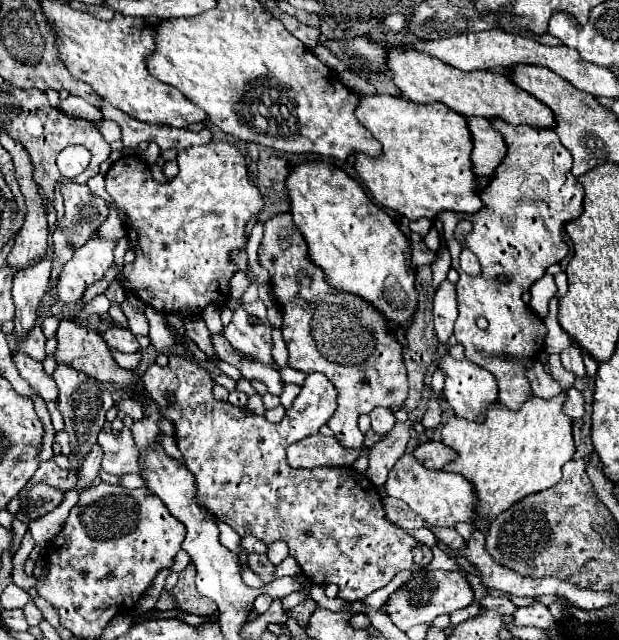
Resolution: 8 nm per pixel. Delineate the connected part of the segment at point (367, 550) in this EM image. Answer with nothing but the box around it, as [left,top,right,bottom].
[143,355,433,601]

